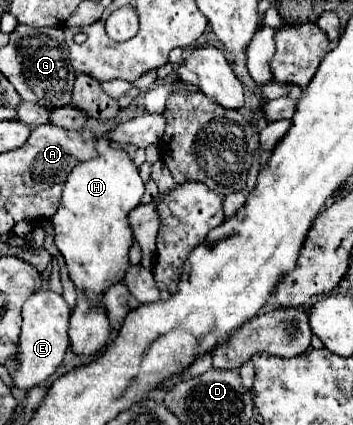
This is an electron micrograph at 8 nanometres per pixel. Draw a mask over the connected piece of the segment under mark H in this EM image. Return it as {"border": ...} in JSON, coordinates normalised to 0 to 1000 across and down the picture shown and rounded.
{"border":[[[278,327],[278,374],[215,388],[181,435],[176,478],[147,511],[153,572],[187,614],[198,661],[238,685],[261,722],[295,722],[289,699],[306,675],[340,666],[368,628],[363,591],[380,572],[380,548],[363,525],[363,501],[397,482],[408,426],[368,369],[317,346],[306,327]]]}

